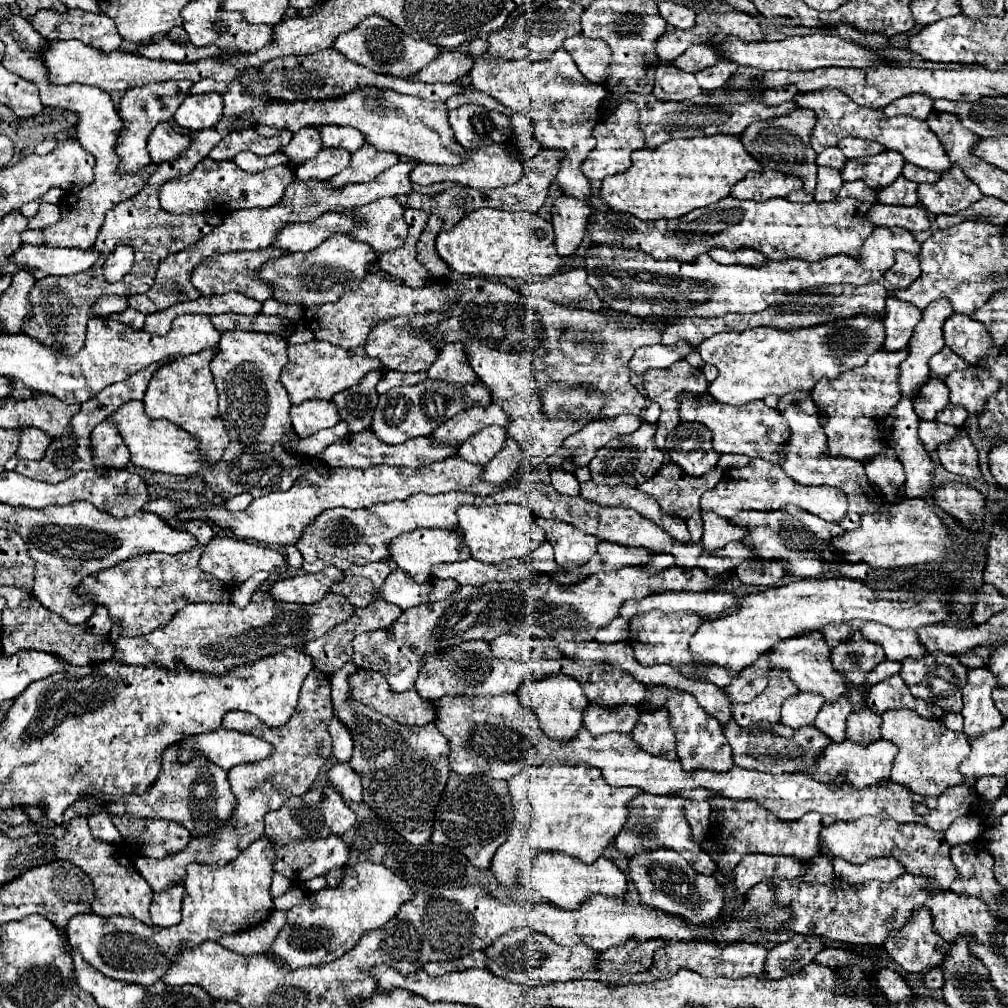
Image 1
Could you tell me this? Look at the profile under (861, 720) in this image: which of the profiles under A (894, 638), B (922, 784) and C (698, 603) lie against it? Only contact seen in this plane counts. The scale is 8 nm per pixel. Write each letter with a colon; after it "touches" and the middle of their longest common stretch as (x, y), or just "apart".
A: apart
B: touches (880, 726)
C: apart

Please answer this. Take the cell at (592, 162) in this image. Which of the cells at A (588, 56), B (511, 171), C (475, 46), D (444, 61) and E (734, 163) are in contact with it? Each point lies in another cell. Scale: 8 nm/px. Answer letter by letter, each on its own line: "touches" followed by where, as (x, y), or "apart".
A: apart
B: apart
C: touches (590, 151)
D: apart
E: touches (627, 168)

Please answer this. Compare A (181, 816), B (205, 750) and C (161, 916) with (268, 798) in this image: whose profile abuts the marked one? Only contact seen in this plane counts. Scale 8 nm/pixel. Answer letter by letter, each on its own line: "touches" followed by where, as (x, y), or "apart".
A: touches (232, 813)
B: touches (253, 735)
C: touches (167, 887)

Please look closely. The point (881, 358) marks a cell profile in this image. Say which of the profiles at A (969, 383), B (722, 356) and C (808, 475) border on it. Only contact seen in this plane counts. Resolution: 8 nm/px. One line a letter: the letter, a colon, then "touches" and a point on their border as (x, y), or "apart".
A: apart
B: touches (846, 369)
C: touches (837, 455)

